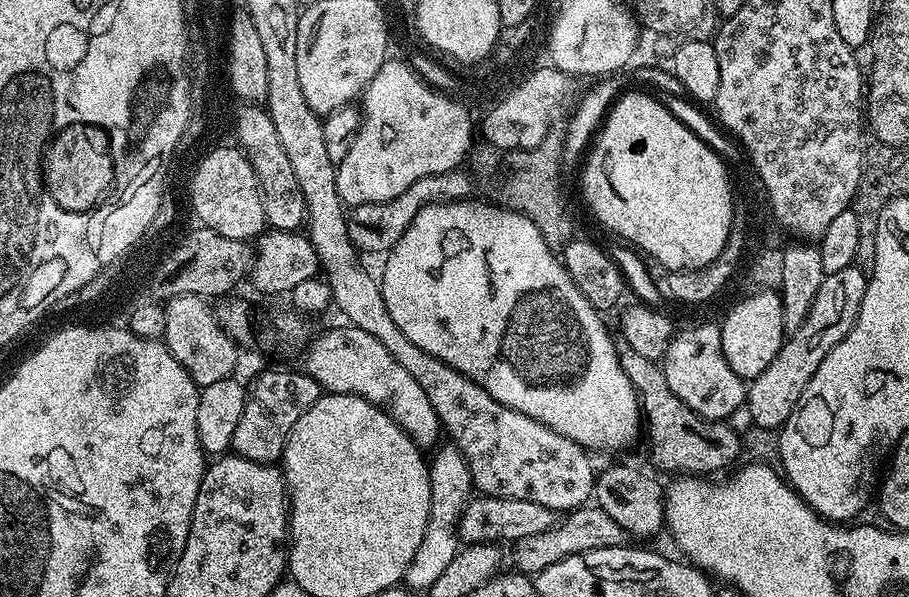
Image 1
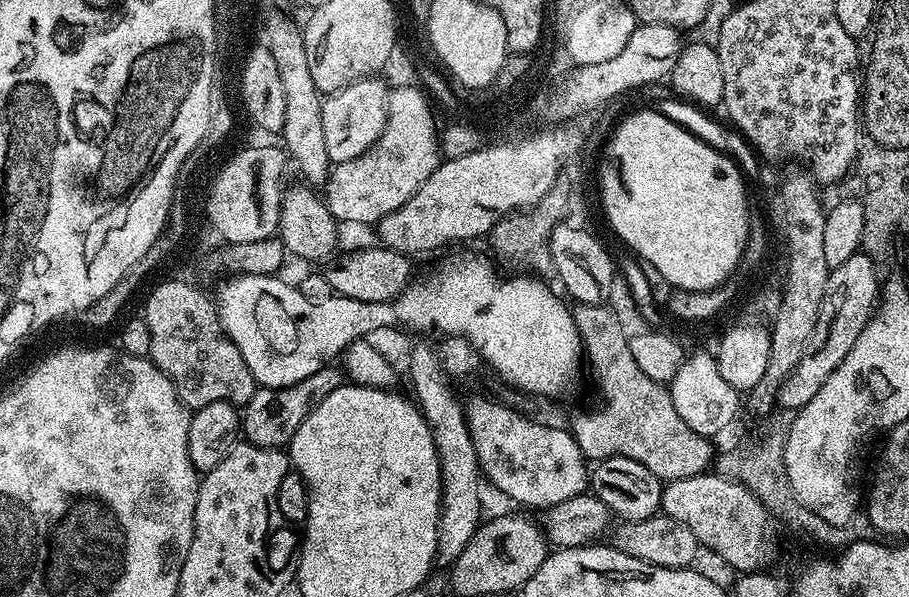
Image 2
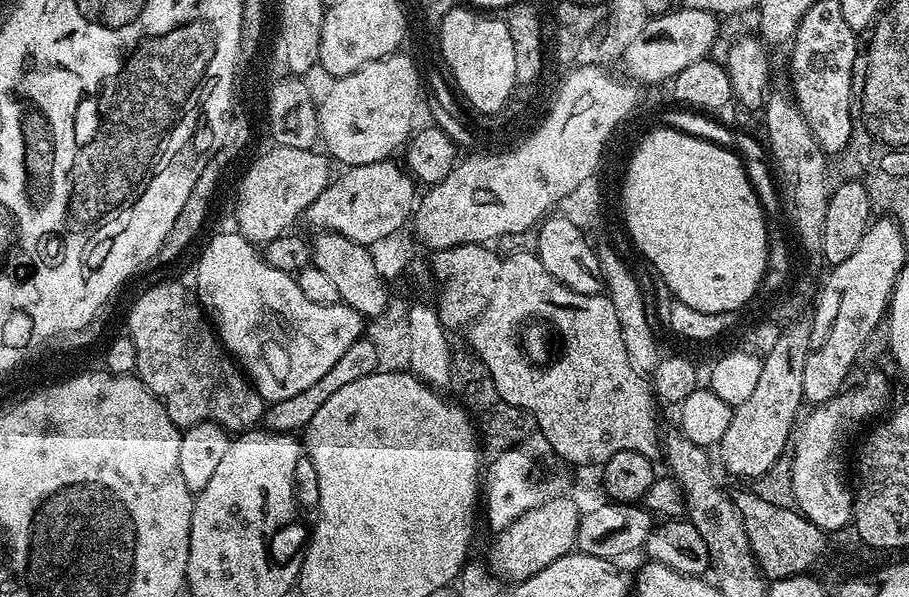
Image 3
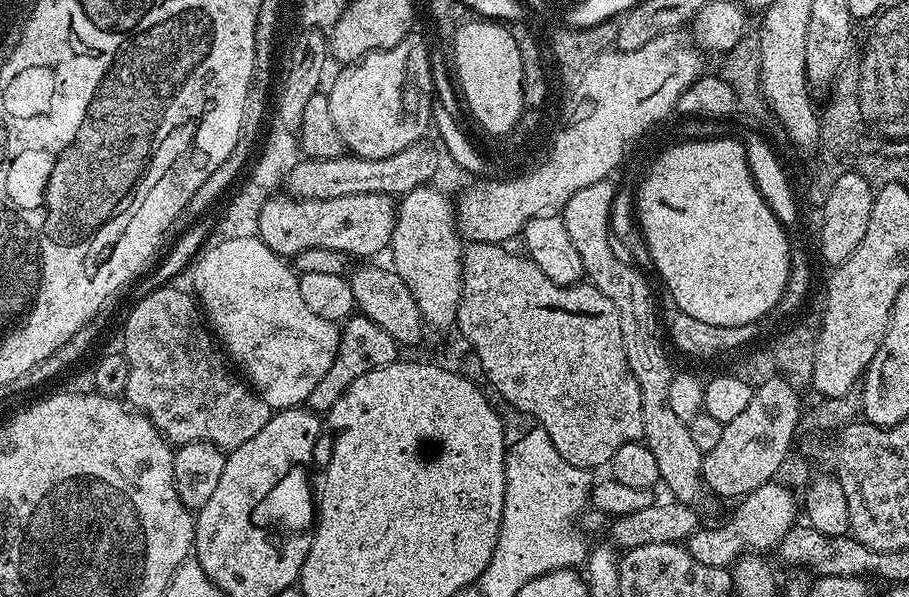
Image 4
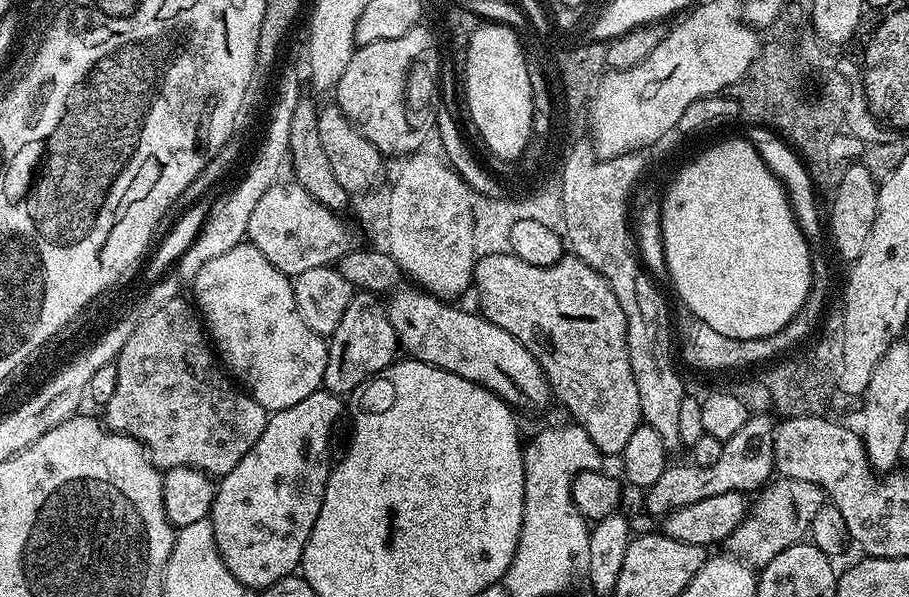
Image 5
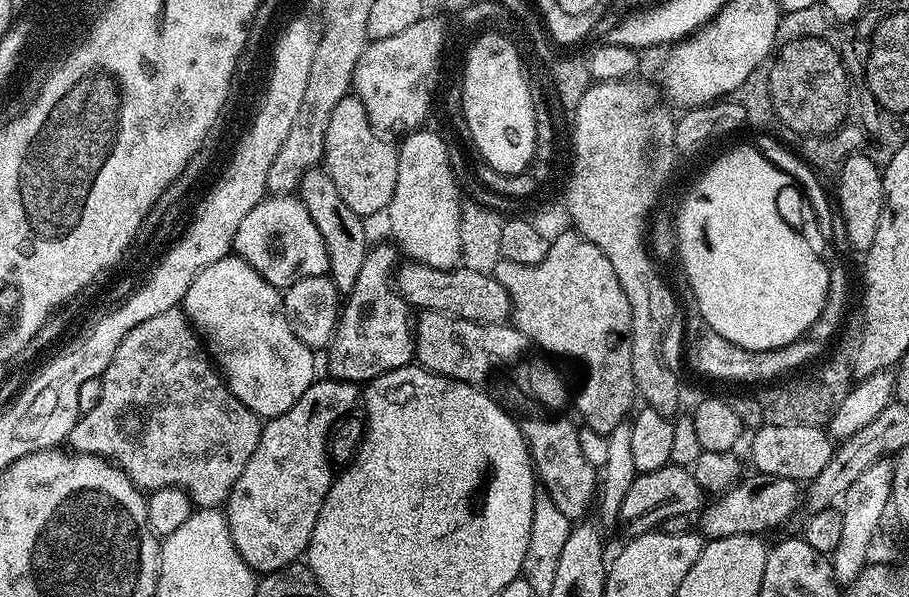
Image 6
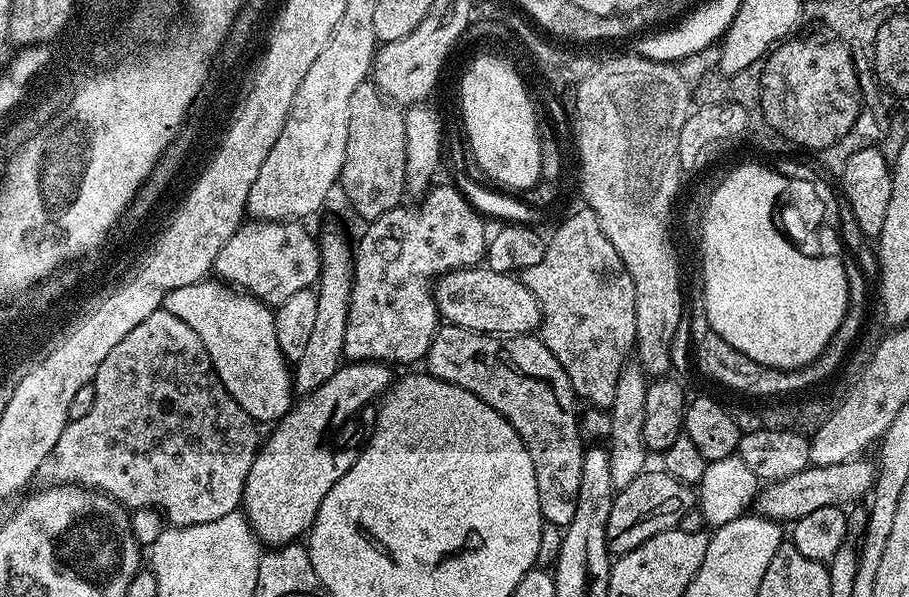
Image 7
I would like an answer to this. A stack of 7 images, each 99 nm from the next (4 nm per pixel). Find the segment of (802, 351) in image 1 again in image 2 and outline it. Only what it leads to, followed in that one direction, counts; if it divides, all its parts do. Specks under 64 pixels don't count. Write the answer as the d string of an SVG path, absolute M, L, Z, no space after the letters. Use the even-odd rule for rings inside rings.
M863 251L855 252L846 262L842 262L842 266L829 271L828 279L832 284L836 284L836 300L840 300L840 304L836 304L836 324L832 324L832 336L822 336L824 348L818 349L817 352L816 349L809 351L808 355L798 362L796 369L788 375L778 397L781 409L799 410L806 406L806 402L810 402L810 398L814 398L814 394L822 390L826 378L830 378L830 374L838 370L842 358L850 354L854 342L858 342L858 334L862 334L862 330L876 311L878 297L882 291L881 281L876 281L876 271L877 265L869 256L865 256Z

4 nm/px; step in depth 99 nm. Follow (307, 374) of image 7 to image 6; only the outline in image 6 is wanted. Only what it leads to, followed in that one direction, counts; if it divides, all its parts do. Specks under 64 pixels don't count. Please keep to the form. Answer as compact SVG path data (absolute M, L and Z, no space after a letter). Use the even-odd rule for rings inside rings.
M321 167L311 168L303 175L298 189L300 200L310 213L310 218L322 234L323 244L326 246L328 256L328 275L331 277L337 289L342 294L347 294L353 289L357 281L358 273L362 270L362 262L368 253L370 241L364 226L363 217L350 210L342 196L338 192L334 180L328 172Z

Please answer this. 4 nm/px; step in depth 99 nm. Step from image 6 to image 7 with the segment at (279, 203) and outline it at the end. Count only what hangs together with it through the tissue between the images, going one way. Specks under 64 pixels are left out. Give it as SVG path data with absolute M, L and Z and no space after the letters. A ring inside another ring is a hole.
M253 220L241 224L240 229L218 250L218 258L214 265L214 272L223 283L235 286L243 290L249 296L254 296L263 304L275 306L286 302L292 294L298 294L298 290L312 288L320 276L320 258L317 248L317 237L304 229L300 222L287 220Z

